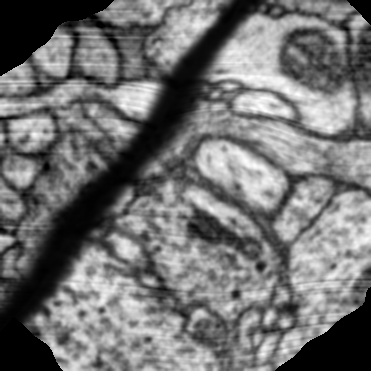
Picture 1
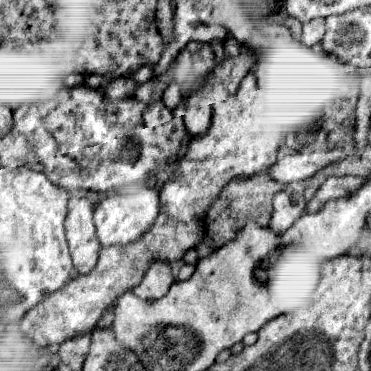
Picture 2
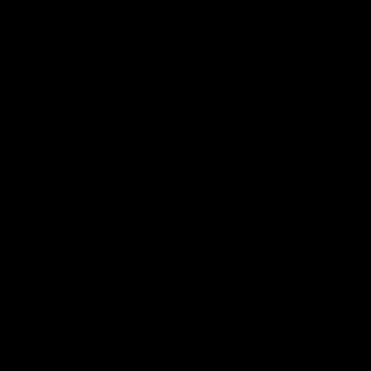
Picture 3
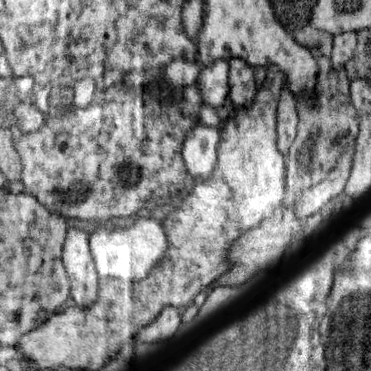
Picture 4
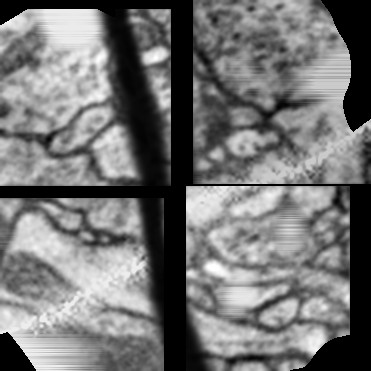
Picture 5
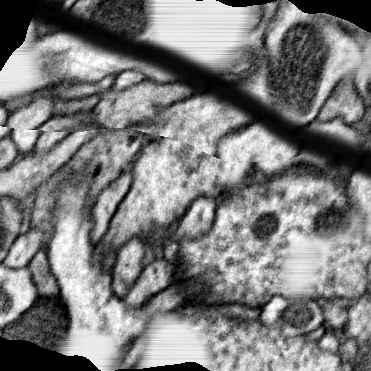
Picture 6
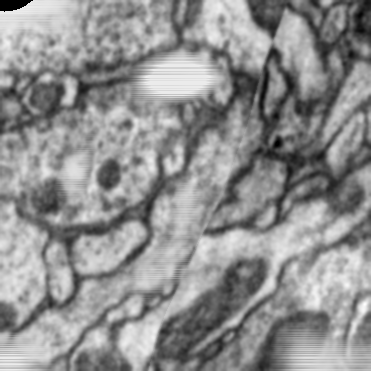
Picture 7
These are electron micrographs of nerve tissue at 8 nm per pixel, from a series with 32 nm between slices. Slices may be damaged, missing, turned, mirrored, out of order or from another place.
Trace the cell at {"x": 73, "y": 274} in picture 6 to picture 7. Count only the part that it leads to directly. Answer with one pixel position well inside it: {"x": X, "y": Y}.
{"x": 225, "y": 21}

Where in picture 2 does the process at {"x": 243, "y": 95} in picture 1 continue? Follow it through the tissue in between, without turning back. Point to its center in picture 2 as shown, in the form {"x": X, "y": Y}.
{"x": 158, "y": 279}

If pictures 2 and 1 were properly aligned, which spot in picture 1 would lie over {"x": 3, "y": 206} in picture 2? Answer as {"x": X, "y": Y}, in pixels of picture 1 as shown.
{"x": 334, "y": 278}

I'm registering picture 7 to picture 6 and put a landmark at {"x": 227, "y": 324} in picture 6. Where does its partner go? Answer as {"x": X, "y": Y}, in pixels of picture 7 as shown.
{"x": 106, "y": 63}

